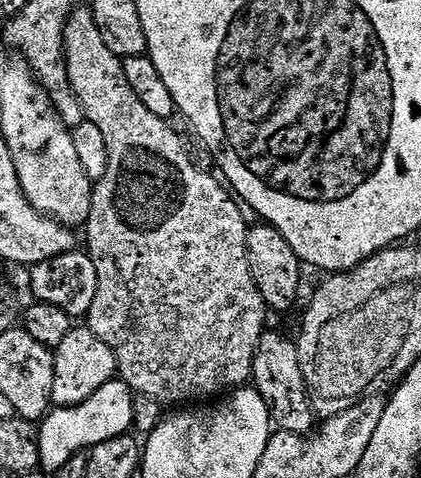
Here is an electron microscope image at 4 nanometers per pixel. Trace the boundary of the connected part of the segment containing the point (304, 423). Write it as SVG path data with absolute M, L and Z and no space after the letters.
M263 332L262 339L258 343L258 352L254 354L254 367L252 370L252 385L258 390L258 394L270 407L270 420L281 432L295 433L301 437L307 436L314 425L316 414L310 404L310 394L306 387L304 371L300 363L297 344L293 340L281 337L278 333Z

